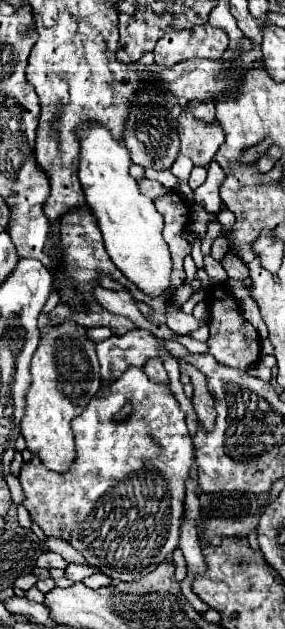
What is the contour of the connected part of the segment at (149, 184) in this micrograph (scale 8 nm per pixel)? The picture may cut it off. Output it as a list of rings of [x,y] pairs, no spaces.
[[[143,179],[143,181],[139,183],[139,189],[141,189],[141,193],[147,195],[149,199],[157,199],[157,197],[169,193],[167,187],[163,187],[163,185],[157,183],[157,181],[149,181],[149,179]]]

